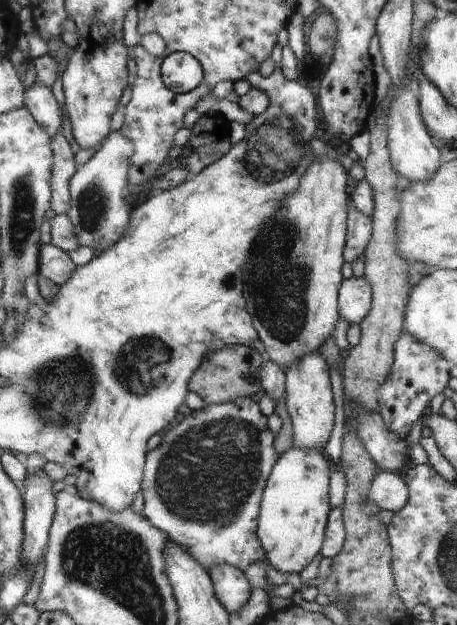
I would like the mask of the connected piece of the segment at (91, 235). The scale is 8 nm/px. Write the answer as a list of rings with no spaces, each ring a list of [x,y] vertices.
[[[116,130],[108,136],[104,145],[91,156],[82,168],[78,168],[69,181],[71,206],[68,219],[74,224],[79,245],[86,245],[100,253],[110,249],[126,235],[131,212],[124,200],[127,193],[130,156],[134,153],[133,141]]]

